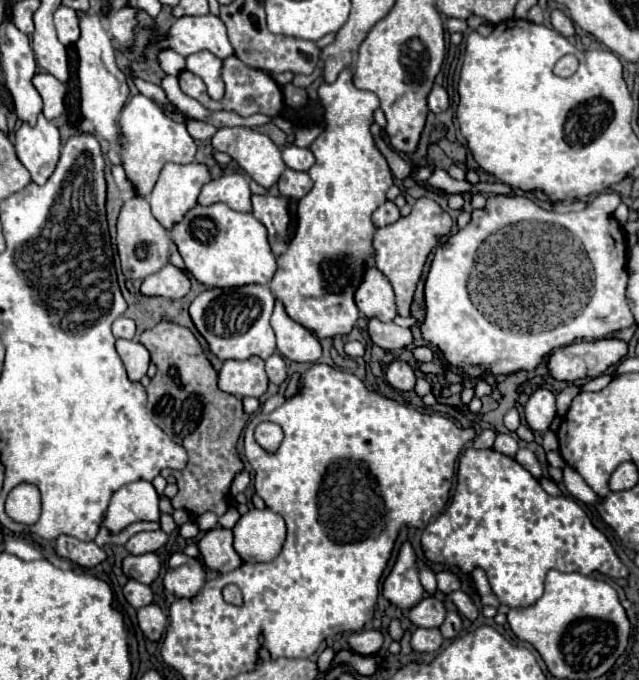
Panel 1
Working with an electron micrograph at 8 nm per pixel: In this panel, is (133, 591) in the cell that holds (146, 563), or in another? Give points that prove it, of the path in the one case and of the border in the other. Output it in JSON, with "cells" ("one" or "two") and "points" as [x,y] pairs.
{"cells":"two","points":[[129,579],[137,580],[137,582],[142,582],[143,584],[153,586]]}

